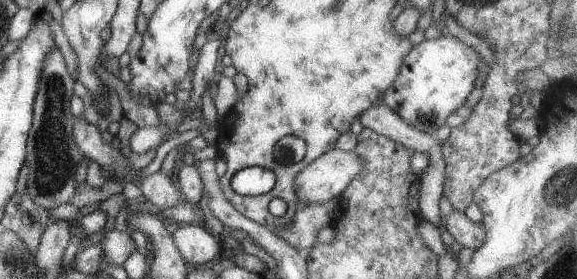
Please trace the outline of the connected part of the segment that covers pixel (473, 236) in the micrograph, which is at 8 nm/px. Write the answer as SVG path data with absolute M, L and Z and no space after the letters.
M450 212L446 218L444 229L458 244L462 244L463 247L470 248L470 250L476 250L484 244L486 230L484 230L482 222L468 220L463 212Z

